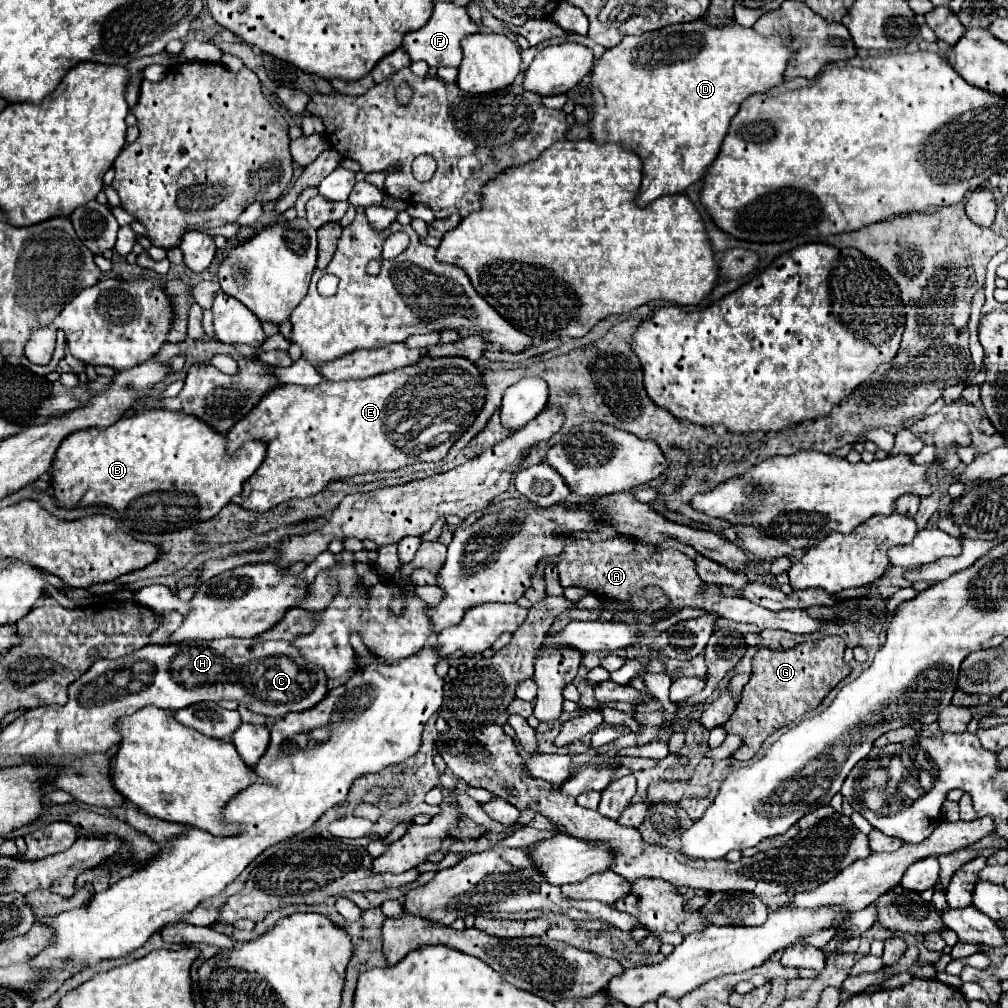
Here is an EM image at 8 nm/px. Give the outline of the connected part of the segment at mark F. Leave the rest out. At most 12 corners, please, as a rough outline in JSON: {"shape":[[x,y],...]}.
{"shape":[[456,1],[404,37],[412,61],[458,67],[460,41],[480,25]]}

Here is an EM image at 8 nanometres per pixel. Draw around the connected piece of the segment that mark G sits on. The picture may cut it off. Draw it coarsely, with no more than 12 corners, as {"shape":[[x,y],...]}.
{"shape":[[844,639],[788,651],[760,647],[742,699],[724,723],[744,745],[762,741],[850,673]]}

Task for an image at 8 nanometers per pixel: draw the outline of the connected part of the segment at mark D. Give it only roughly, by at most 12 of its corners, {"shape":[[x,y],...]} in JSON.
{"shape":[[704,17],[624,37],[592,69],[592,139],[682,193],[792,37]]}

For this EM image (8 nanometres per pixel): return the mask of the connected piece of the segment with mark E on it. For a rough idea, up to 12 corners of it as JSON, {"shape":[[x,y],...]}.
{"shape":[[466,357],[270,389],[240,505],[440,461],[486,401]]}

